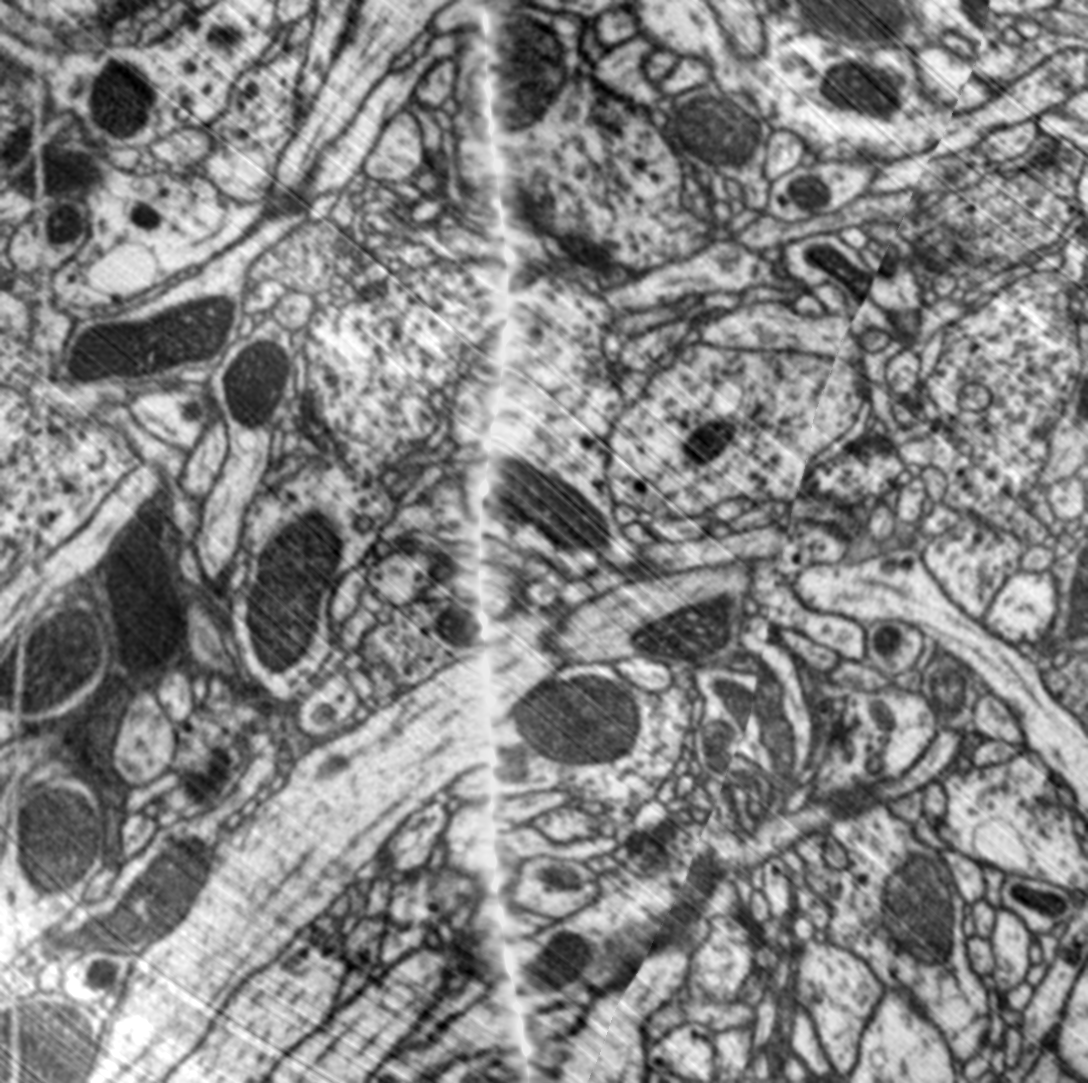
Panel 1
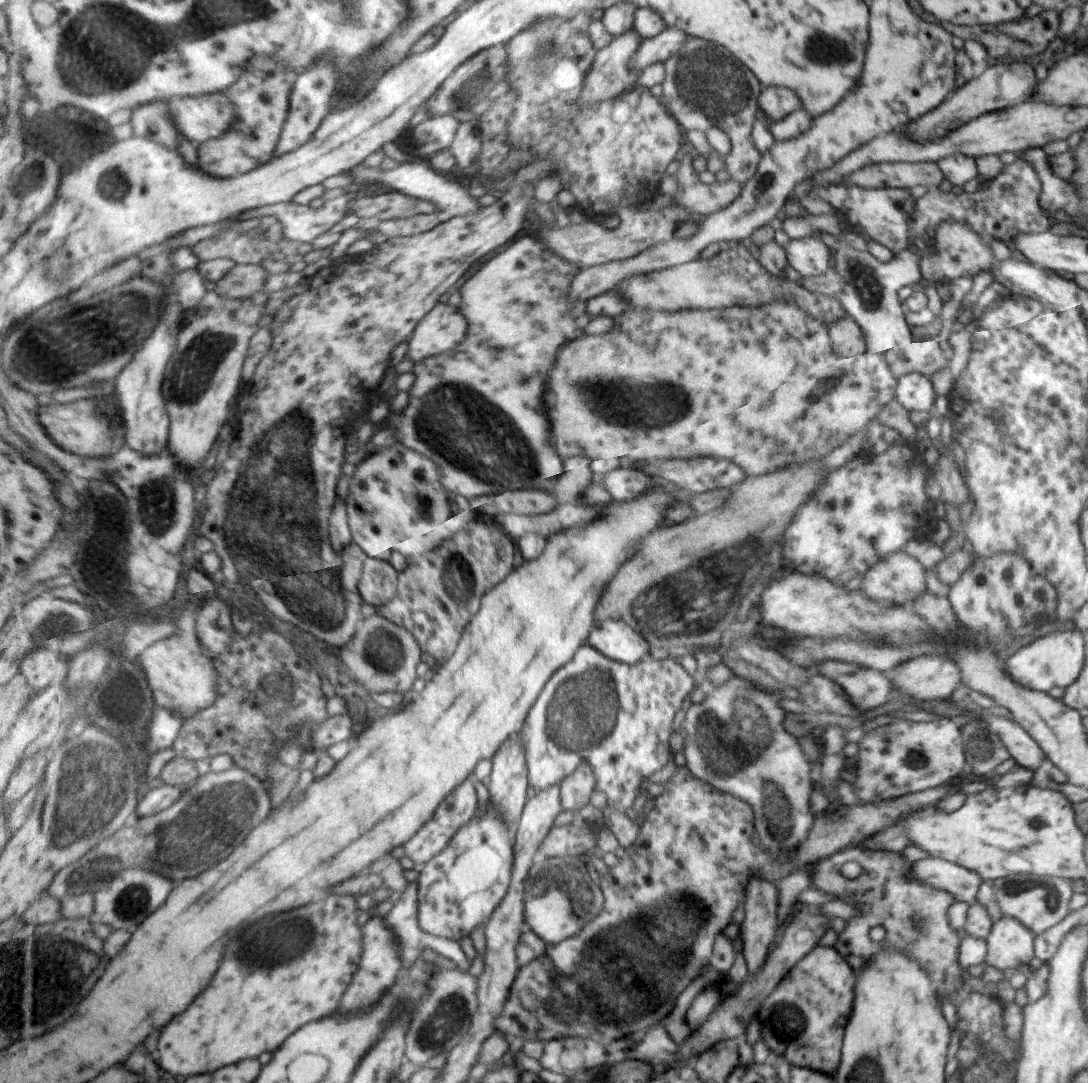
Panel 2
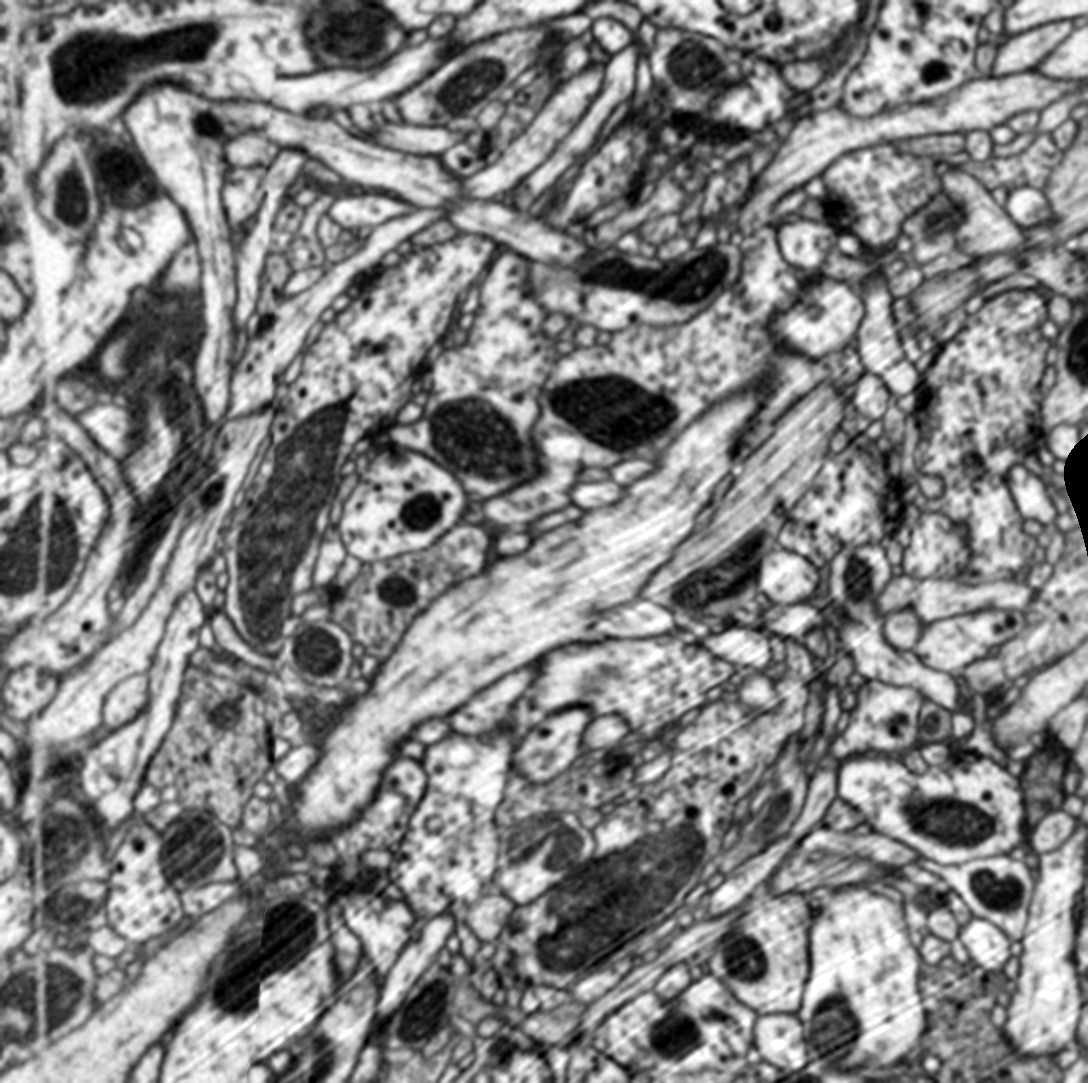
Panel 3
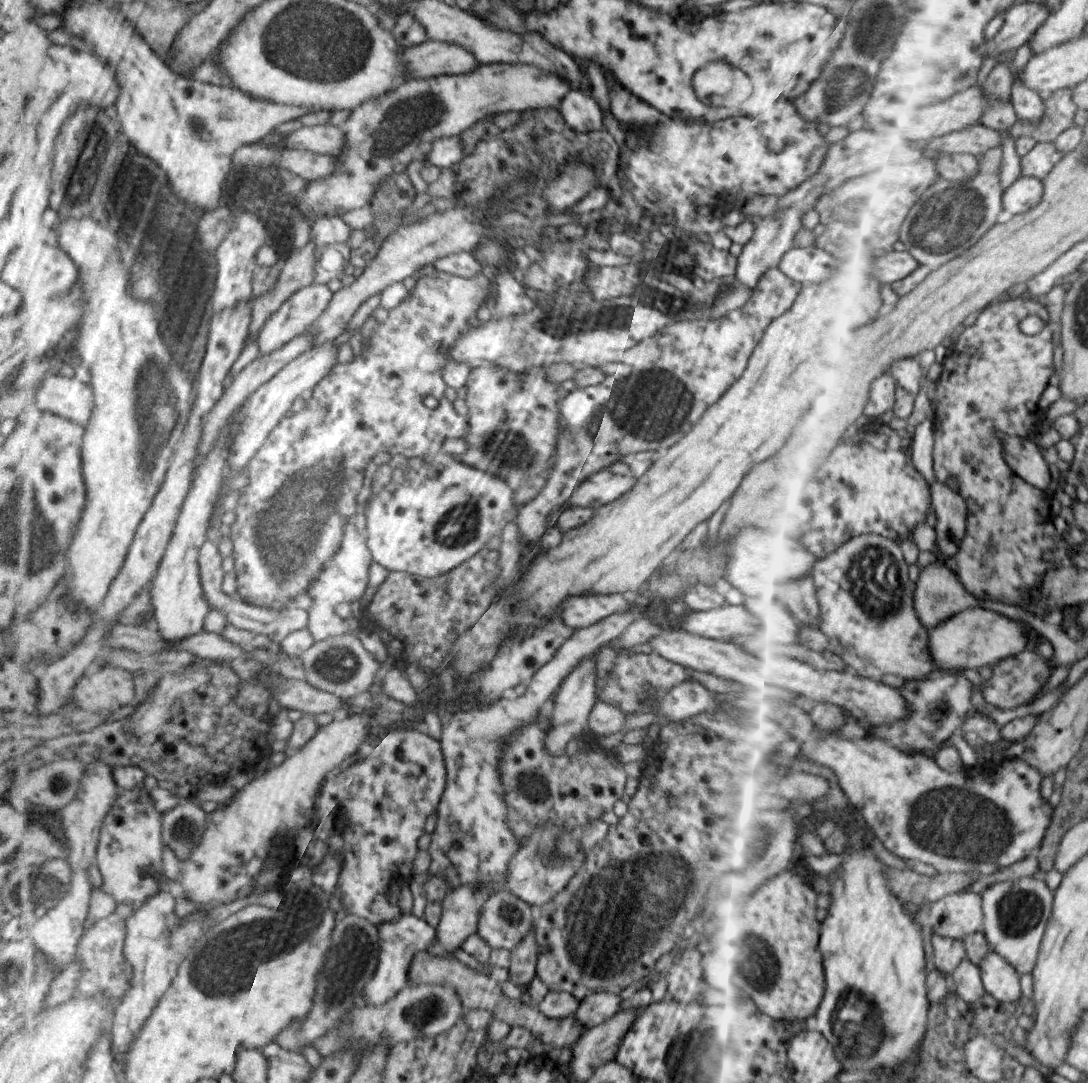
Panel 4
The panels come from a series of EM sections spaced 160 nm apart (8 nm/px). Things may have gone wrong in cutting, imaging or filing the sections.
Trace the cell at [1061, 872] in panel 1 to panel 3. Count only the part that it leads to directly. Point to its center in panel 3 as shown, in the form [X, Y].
[972, 807]

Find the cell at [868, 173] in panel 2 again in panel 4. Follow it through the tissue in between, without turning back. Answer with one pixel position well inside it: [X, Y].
[977, 140]

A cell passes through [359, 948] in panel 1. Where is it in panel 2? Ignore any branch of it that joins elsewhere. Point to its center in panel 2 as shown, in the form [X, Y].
[381, 957]

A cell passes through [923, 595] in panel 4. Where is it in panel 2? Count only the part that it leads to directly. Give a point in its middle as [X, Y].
[931, 679]

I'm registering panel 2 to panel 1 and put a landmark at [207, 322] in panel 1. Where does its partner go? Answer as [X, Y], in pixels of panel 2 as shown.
[146, 319]

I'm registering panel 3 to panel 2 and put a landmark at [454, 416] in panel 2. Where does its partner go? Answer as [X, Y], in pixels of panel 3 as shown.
[461, 433]

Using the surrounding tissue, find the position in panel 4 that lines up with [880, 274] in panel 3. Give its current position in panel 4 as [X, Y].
[888, 273]

